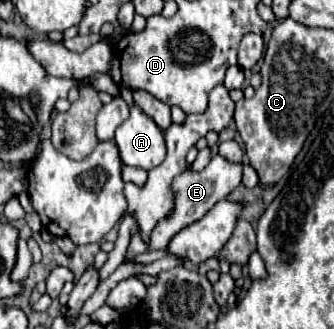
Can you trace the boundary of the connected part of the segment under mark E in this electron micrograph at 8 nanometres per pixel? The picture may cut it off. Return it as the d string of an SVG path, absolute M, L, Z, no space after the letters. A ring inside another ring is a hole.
M213 156L211 162L205 166L205 170L201 172L191 172L191 170L185 170L183 174L179 174L175 180L173 180L173 192L175 192L175 212L161 220L155 230L151 232L151 242L149 242L149 248L147 250L165 250L169 240L179 232L183 230L185 226L201 220L217 202L225 200L239 184L241 184L241 178L243 178L243 164L237 164L237 162L229 162L225 160L223 156Z

